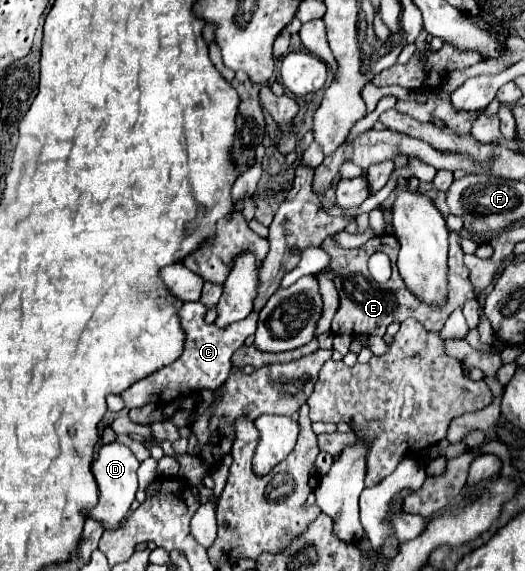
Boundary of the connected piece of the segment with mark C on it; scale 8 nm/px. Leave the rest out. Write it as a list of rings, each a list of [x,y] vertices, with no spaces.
[[[201,301],[183,303],[183,307],[179,309],[181,325],[183,325],[185,335],[187,335],[183,355],[177,361],[173,361],[173,365],[151,373],[149,377],[137,381],[127,391],[123,391],[121,397],[123,397],[127,409],[143,407],[147,403],[155,403],[157,407],[163,407],[163,405],[171,403],[171,399],[195,395],[201,389],[213,389],[215,391],[217,387],[221,387],[227,381],[227,377],[231,373],[231,355],[245,343],[245,339],[249,335],[255,333],[257,313],[251,313],[249,317],[245,317],[239,323],[229,325],[227,329],[219,329],[215,325],[205,323],[205,313],[207,313],[207,307]]]

